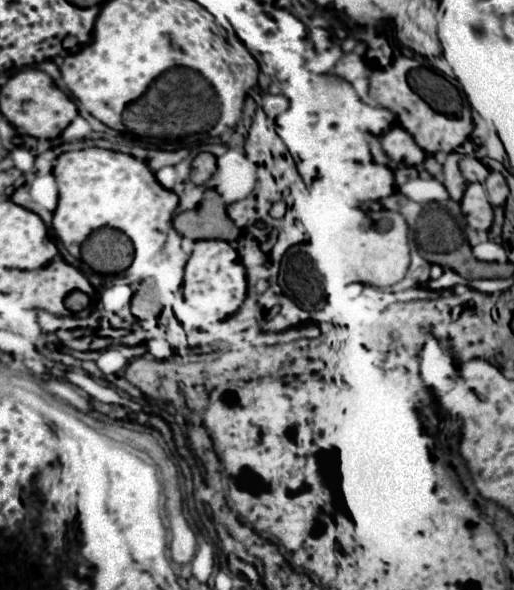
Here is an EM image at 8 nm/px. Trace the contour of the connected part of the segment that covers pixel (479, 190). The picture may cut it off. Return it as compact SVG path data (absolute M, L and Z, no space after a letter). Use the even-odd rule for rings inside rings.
M475 182L475 184L467 186L465 196L461 200L461 208L463 208L467 224L473 230L485 232L485 230L491 228L491 224L493 224L493 208L491 208L491 204L487 200L487 192L485 192L483 184Z

